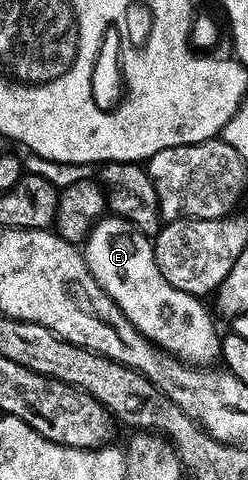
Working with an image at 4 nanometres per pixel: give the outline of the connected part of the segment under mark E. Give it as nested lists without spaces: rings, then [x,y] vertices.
[[[115,215],[102,218],[95,225],[82,250],[86,266],[92,271],[96,283],[100,283],[100,287],[114,300],[116,307],[120,307],[120,311],[128,315],[132,327],[136,327],[136,331],[140,331],[154,346],[195,367],[213,366],[213,361],[217,362],[221,358],[222,337],[214,326],[215,314],[209,309],[210,314],[201,305],[203,302],[199,298],[172,287],[172,283],[164,279],[160,263],[156,261],[153,240],[140,232],[131,222]]]

